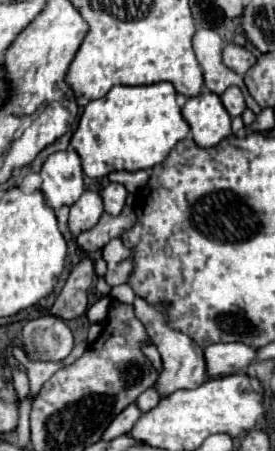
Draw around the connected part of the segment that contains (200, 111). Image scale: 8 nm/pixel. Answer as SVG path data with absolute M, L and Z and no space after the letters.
M201 92L189 98L183 106L183 118L189 122L193 140L201 148L211 148L231 136L231 116L213 92Z

